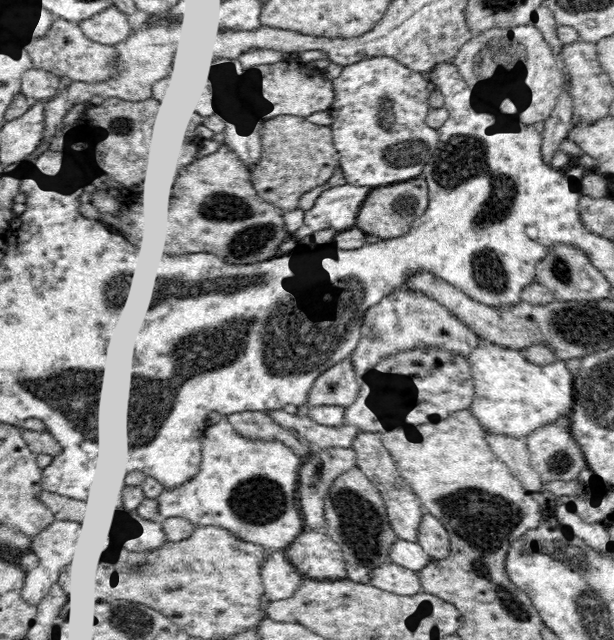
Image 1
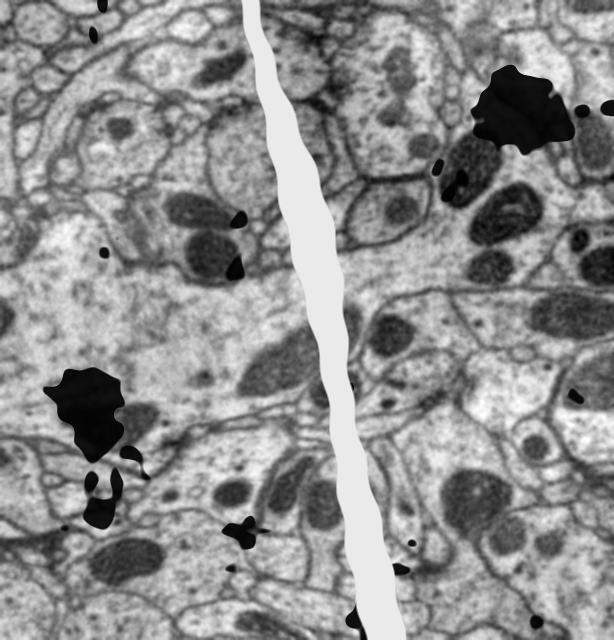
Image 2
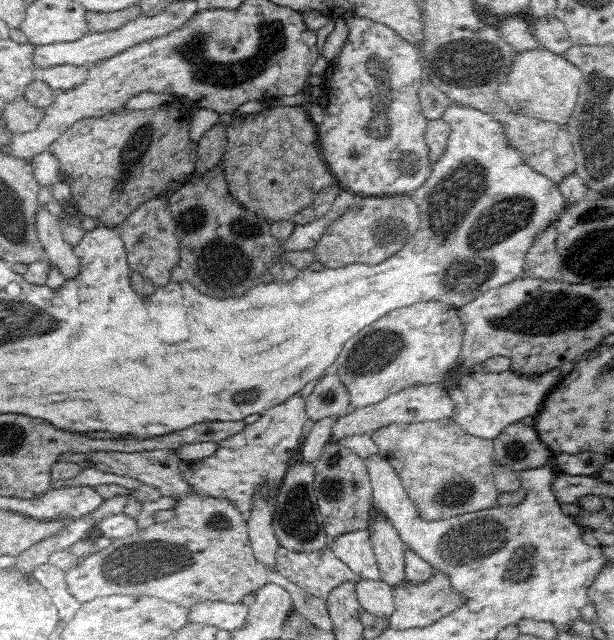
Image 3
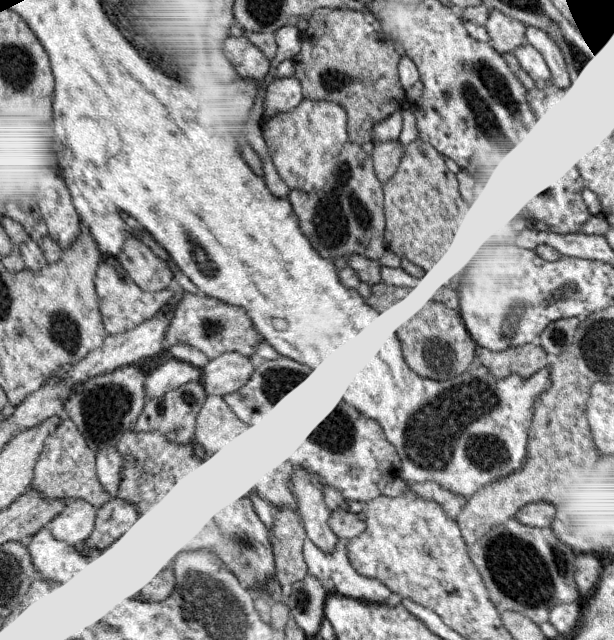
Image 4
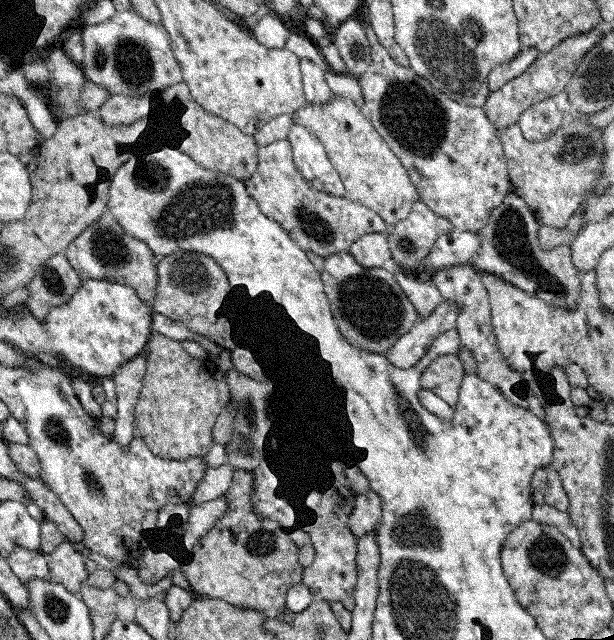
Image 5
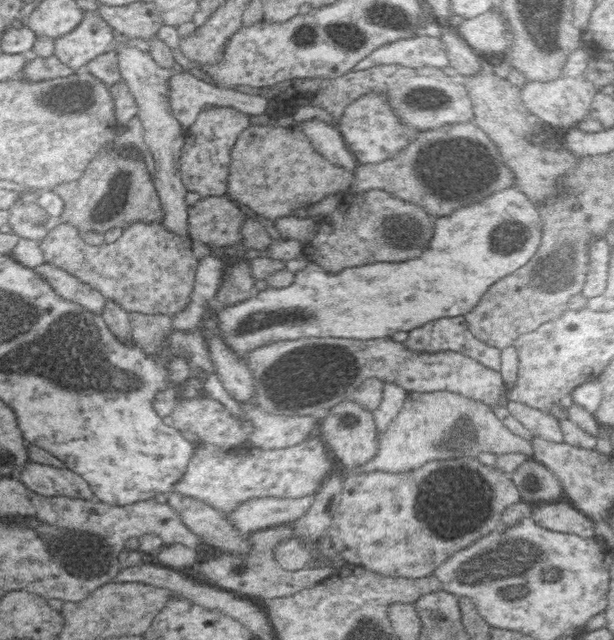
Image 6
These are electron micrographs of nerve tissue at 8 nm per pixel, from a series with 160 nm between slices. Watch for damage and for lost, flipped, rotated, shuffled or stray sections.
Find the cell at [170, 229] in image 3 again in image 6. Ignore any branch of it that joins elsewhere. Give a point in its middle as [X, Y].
[147, 270]

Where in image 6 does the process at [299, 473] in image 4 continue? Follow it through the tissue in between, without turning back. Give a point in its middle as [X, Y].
[542, 424]

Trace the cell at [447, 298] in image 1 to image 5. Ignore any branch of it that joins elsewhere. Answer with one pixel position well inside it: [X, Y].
[228, 71]

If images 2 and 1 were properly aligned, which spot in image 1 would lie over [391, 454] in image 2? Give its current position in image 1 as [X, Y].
[391, 466]

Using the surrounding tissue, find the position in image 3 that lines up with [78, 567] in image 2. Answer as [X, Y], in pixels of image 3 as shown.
[81, 566]

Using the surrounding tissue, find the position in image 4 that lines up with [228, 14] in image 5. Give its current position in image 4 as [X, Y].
[425, 627]

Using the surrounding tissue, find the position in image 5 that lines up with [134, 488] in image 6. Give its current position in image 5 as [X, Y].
[528, 419]

